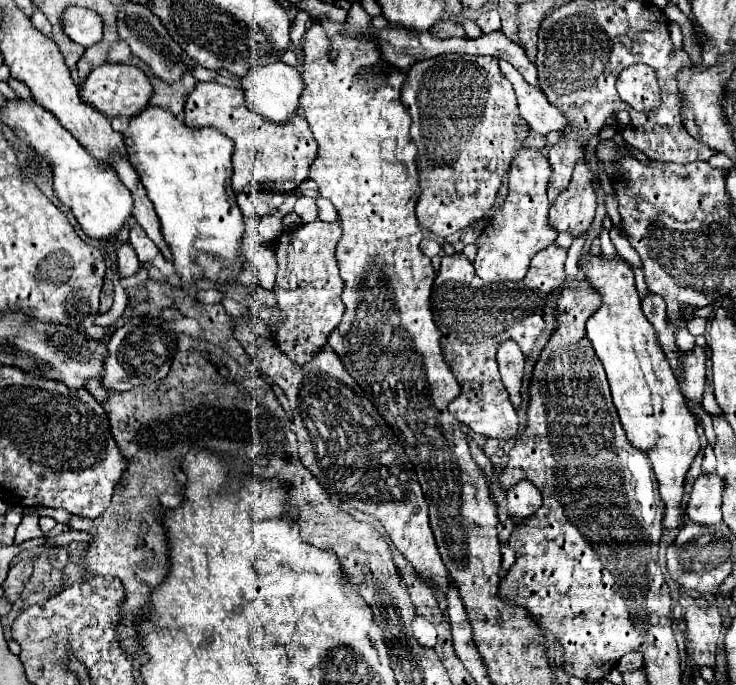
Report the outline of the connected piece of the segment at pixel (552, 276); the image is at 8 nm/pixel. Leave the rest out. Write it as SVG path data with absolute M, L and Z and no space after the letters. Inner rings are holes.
M553 244L531 260L527 276L517 282L483 282L475 276L473 264L461 252L441 258L441 268L431 290L431 312L441 332L443 358L461 386L461 394L447 408L473 432L497 440L507 440L517 434L518 415L499 376L495 348L499 340L511 338L521 346L523 354L531 352L533 342L545 326L541 316L545 296L563 286L567 278L563 270L565 258L567 250Z

